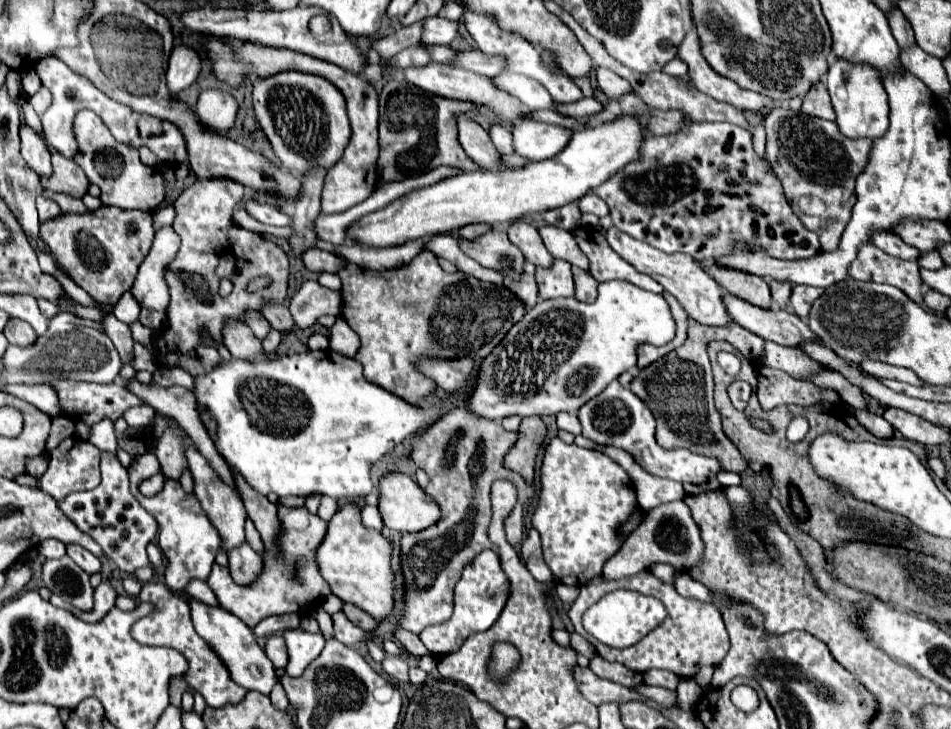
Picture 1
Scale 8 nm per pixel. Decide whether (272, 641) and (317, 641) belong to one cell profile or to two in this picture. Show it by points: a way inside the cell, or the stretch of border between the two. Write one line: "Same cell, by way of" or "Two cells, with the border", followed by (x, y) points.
Two cells, with the border (282, 633), (289, 653), (289, 661), (285, 669)

